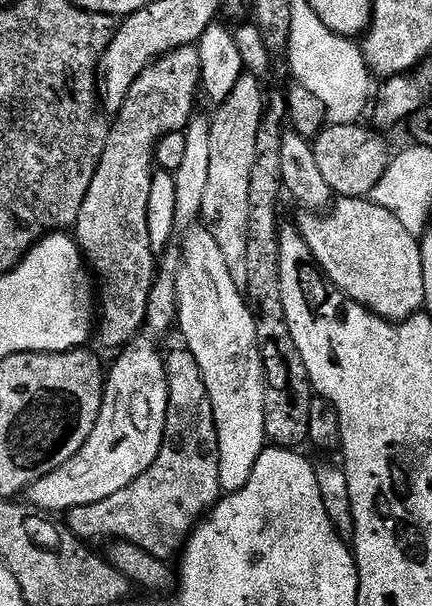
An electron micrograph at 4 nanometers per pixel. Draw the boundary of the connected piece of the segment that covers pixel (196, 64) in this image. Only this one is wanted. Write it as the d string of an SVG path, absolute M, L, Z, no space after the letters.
M182 45L181 48L172 49L170 53L164 53L163 56L156 58L147 69L141 71L141 75L133 83L133 87L129 87L129 95L125 99L121 111L114 114L113 120L110 122L103 154L97 163L97 171L93 175L93 183L89 183L89 195L85 195L85 203L81 203L81 215L77 215L73 226L75 243L79 246L80 254L84 262L89 266L94 280L97 282L97 337L99 333L99 341L107 349L119 351L130 345L131 342L135 340L140 330L144 328L147 320L149 291L153 287L157 276L157 254L155 254L149 243L149 223L147 222L149 219L149 187L151 186L151 174L153 172L153 166L156 164L155 146L158 145L160 138L164 137L166 133L177 133L186 130L187 124L190 123L191 118L196 114L195 96L200 96L200 93L201 59L199 58L198 48L196 48L195 45Z

